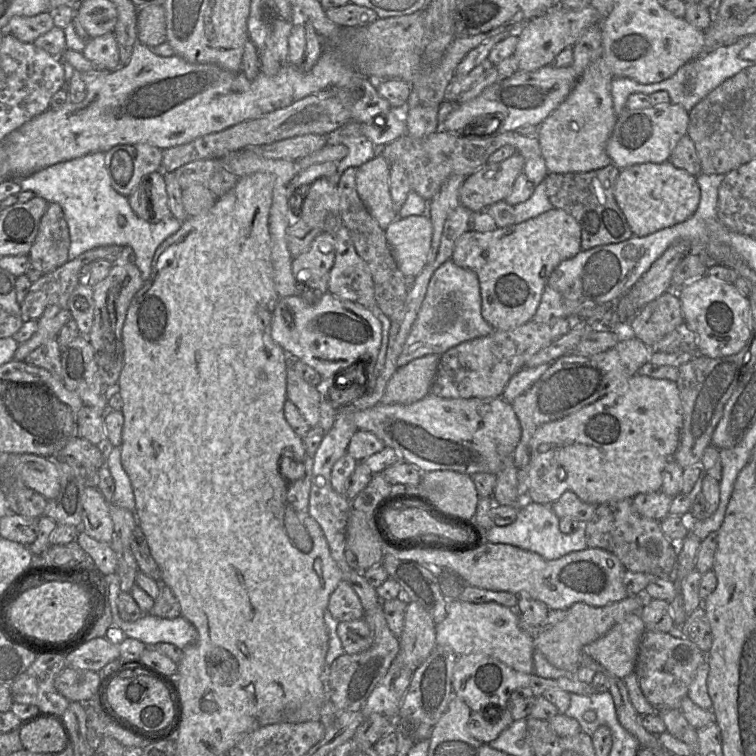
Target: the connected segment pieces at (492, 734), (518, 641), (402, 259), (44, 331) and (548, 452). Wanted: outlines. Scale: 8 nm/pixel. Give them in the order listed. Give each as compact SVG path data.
M488 706L483 712L471 712L467 722L467 731L474 739L488 744L495 740L513 721L507 707L497 711Z
M448 600L446 618L436 624L436 644L449 647L457 656L482 654L497 659L515 671L534 674L534 637L521 626L518 612L495 602L470 603Z
M426 214L398 216L385 229L387 242L404 276L417 276L431 249L433 227Z
M57 305L47 307L38 319L38 330L30 339L18 345L14 354L14 360L24 361L40 345L50 339L57 338L61 328L71 318L69 309L64 309Z
M639 374L633 375L625 385L608 393L596 402L576 411L562 419L540 426L530 441L530 463L528 465L528 490L525 500L530 502L551 505L566 491L571 491L588 504L599 506L604 503L616 502L626 498L634 498L638 494L659 491L662 487L662 472L665 466L675 460L682 432L683 415L679 390L675 381L656 379Z

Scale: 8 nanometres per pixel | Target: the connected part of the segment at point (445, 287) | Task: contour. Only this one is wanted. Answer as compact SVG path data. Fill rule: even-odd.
M451 258L442 263L433 273L422 301L417 317L411 327L411 330L405 340L402 351L397 360L397 366L403 366L408 362L428 355L442 355L448 349L473 338L486 336L494 331L481 313L481 293L478 275L475 271L456 265ZM445 300L451 300L457 304L457 312L452 318L448 317L444 308Z

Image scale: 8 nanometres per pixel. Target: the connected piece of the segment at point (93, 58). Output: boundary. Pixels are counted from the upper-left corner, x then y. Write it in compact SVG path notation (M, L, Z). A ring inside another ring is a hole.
M114 33L90 39L82 53L86 59L108 71L114 71L120 66L119 49Z

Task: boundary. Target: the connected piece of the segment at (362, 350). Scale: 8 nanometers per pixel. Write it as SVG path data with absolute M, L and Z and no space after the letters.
M296 293L279 297L271 323L271 337L290 358L297 358L314 368L322 377L322 389L332 385L336 372L364 372L368 375L369 360L374 372L381 345L382 326L376 309L369 309L349 300L340 299L331 293L324 293L314 304L305 302Z

